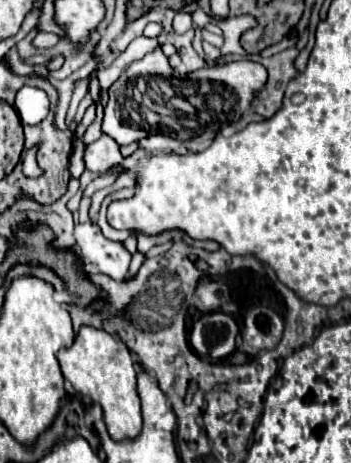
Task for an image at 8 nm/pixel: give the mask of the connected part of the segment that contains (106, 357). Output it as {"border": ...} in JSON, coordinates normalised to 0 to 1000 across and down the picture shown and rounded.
{"border":[[[231,706],[197,754],[162,762],[179,814],[208,832],[214,849],[254,857],[265,875],[293,883],[293,909],[322,952],[390,948],[402,935],[402,870],[390,853],[390,801],[356,741],[322,724],[265,706]]]}

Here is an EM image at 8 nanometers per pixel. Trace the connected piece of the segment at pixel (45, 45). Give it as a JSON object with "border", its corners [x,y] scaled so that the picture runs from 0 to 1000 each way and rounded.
{"border":[[[105,71],[94,84],[94,102],[100,106],[140,106],[162,89],[168,89],[168,76],[157,76],[157,71]]]}

